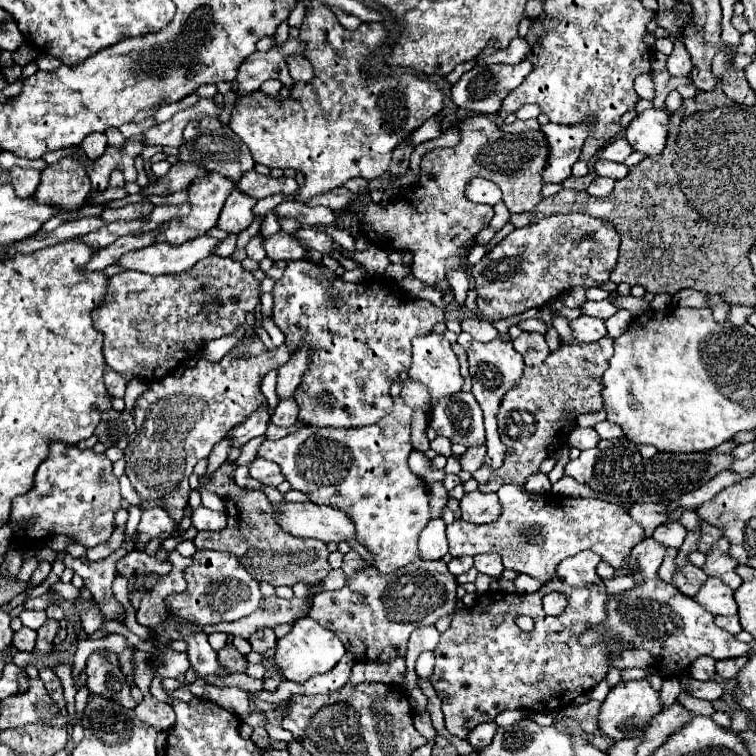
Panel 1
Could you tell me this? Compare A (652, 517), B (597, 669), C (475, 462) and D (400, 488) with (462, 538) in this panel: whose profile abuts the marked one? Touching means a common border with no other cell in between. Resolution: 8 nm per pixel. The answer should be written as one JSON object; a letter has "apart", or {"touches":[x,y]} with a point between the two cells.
{"A":{"touches":[637,523]},"B":{"touches":[573,555]},"C":"apart","D":"apart"}

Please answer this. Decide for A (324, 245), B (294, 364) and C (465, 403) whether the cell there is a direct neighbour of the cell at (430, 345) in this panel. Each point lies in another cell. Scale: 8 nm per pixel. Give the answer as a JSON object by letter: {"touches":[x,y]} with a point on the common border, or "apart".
{"A":"apart","B":"apart","C":{"touches":[444,396]}}

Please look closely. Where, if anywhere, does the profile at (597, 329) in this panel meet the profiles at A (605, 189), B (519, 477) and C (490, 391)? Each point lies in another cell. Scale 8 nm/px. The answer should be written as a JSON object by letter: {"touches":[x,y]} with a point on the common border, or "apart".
{"A":"apart","B":{"touches":[593,341]},"C":"apart"}

